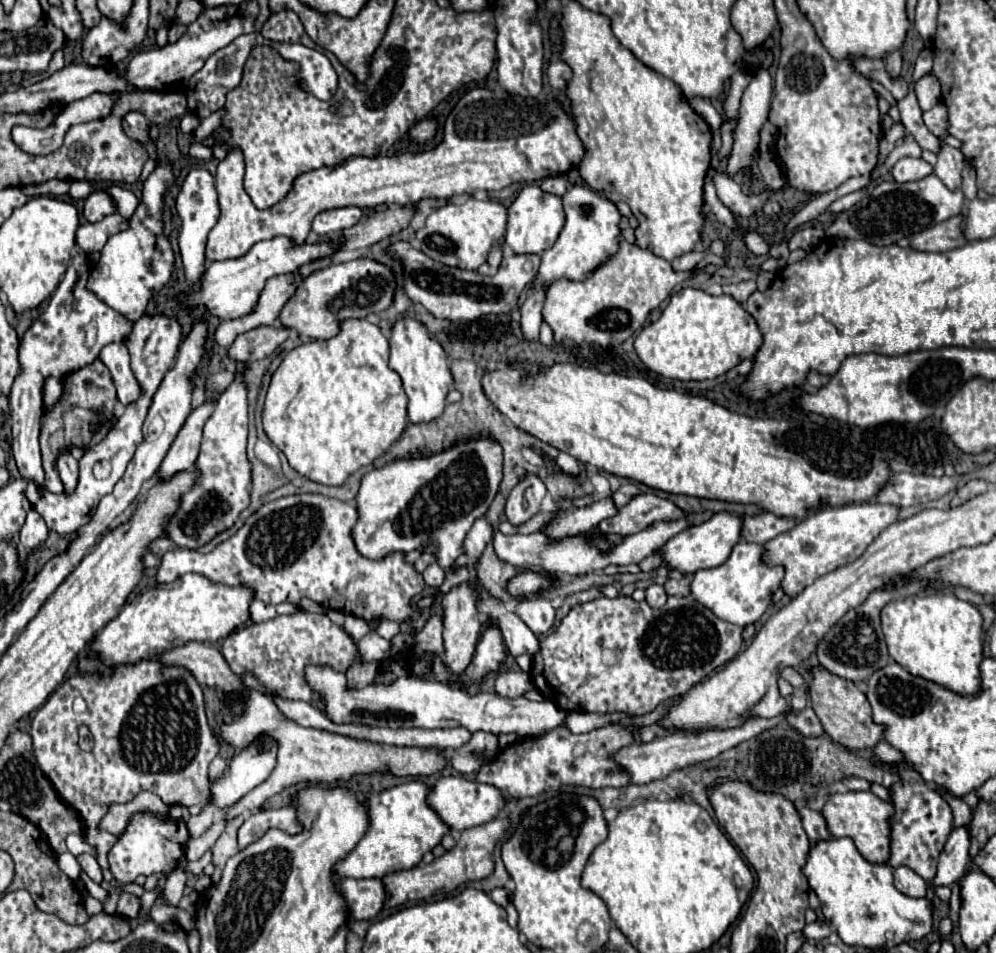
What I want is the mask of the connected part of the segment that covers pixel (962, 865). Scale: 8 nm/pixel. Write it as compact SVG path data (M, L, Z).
M958 827L950 833L940 857L938 857L938 869L936 877L930 881L930 885L936 887L952 887L968 867L968 847L970 847L970 835L968 829Z

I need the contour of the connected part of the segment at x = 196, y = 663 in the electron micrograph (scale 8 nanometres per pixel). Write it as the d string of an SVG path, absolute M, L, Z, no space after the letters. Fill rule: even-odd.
M190 641L180 647L172 647L160 653L158 663L162 667L182 667L188 669L200 685L216 687L224 693L236 693L242 689L236 675L230 671L218 647L208 647L204 643Z

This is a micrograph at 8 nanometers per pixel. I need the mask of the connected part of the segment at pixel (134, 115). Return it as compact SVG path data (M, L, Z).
M130 111L124 119L122 119L122 129L126 131L126 135L130 139L136 139L140 143L146 143L150 139L154 139L158 135L156 125L152 125L142 113L138 111Z

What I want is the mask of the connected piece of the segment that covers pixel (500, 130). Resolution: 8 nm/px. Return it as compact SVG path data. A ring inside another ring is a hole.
M472 89L468 91L458 105L452 109L444 123L444 141L432 149L422 153L406 153L400 157L350 157L336 167L322 167L316 171L310 171L306 175L300 175L294 181L294 187L290 195L276 203L268 211L260 211L254 207L250 197L246 195L242 187L242 153L230 151L224 161L220 161L216 171L216 191L218 191L218 203L220 203L220 219L212 227L208 235L206 245L206 259L208 261L224 261L224 259L238 259L246 255L254 243L274 237L288 237L294 241L294 245L304 245L306 237L310 233L312 219L320 211L338 209L338 207L360 207L360 209L374 209L378 205L408 205L418 203L420 199L432 197L432 199L452 199L456 195L472 195L474 191L494 191L508 187L512 183L534 183L542 181L546 177L564 175L570 169L578 169L580 161L586 155L586 147L580 141L576 133L576 121L568 107L558 99L546 99L542 103L540 111L540 97L520 97L512 93L494 93L488 89Z

